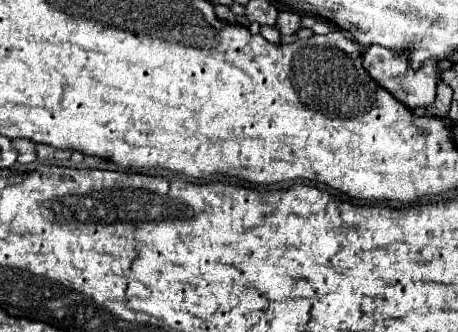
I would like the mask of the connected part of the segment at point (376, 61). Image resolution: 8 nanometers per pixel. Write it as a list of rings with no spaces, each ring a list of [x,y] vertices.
[[[371,45],[363,53],[363,65],[365,65],[365,71],[373,77],[373,81],[377,81],[377,85],[383,85],[383,89],[389,89],[389,93],[393,93],[393,97],[397,97],[397,101],[401,101],[403,105],[409,105],[409,109],[429,107],[435,101],[437,61],[427,61],[415,71],[409,67],[405,55],[393,55],[391,51],[379,45]]]

